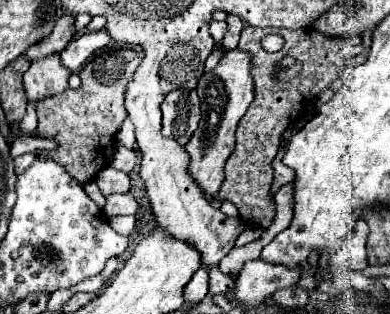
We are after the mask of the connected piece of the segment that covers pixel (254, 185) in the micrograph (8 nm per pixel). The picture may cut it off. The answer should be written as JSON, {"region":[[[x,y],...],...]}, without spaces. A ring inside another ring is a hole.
{"region":[[[245,27],[241,33],[239,49],[253,53],[253,63],[257,63],[257,71],[253,71],[255,99],[239,123],[237,147],[225,165],[225,181],[221,185],[219,199],[229,199],[239,209],[241,219],[247,225],[257,225],[261,229],[267,229],[275,217],[275,199],[271,195],[271,183],[273,183],[271,161],[277,155],[283,131],[289,127],[289,117],[301,115],[303,107],[311,99],[315,99],[321,91],[325,91],[333,83],[333,79],[339,77],[339,71],[345,67],[345,61],[363,51],[363,45],[357,35],[335,39],[313,29],[293,31],[293,29],[277,29],[277,27],[275,29]],[[269,33],[281,35],[285,39],[281,51],[269,53],[261,47],[261,39]],[[285,55],[299,59],[303,65],[301,73],[295,75],[291,81],[279,81],[275,75],[279,69],[279,57],[285,57]]]}

